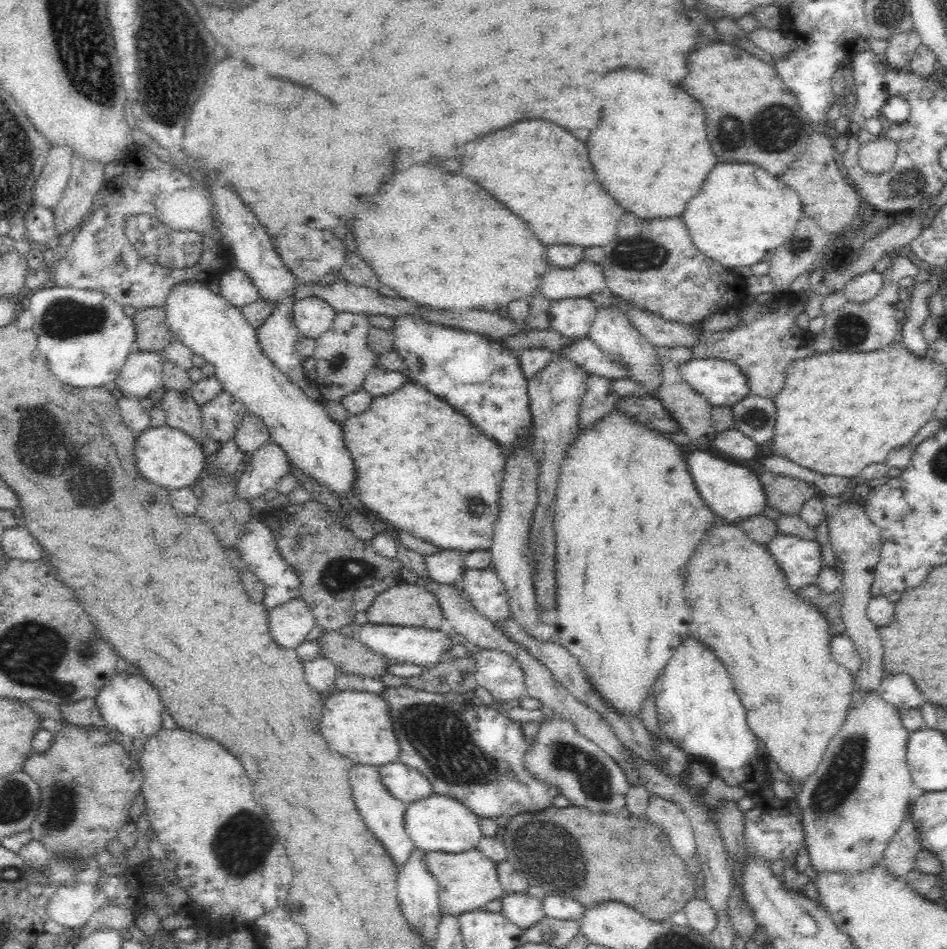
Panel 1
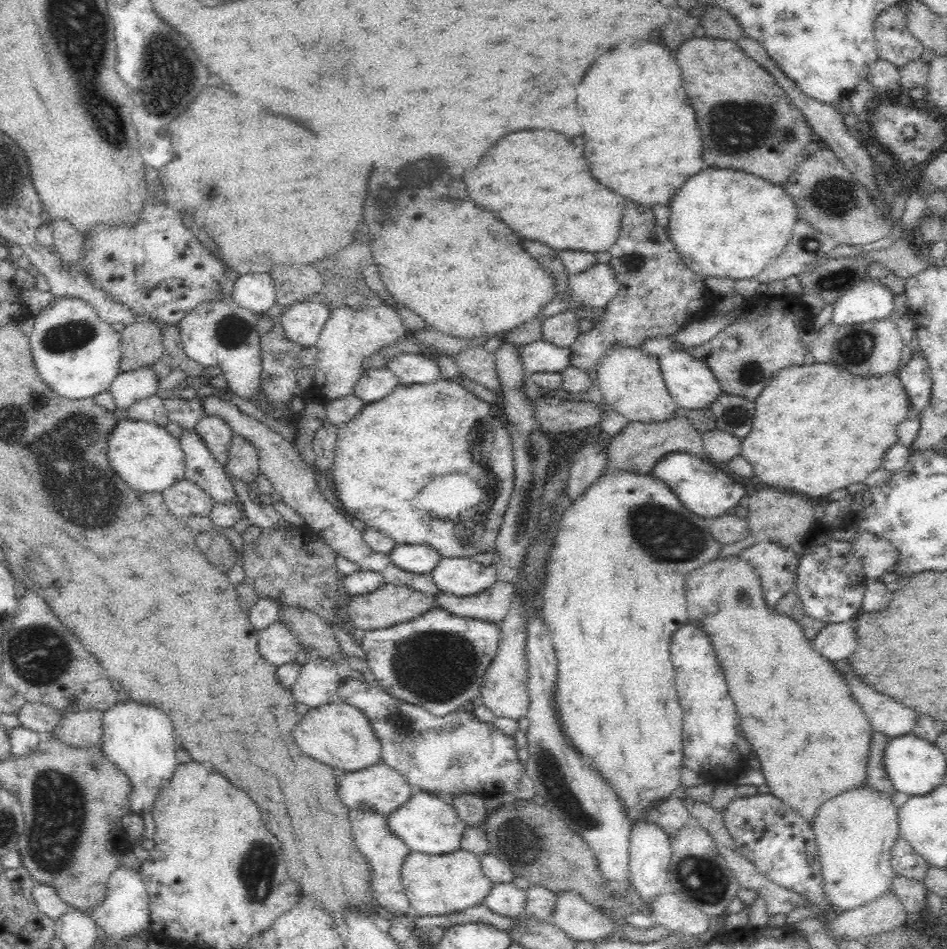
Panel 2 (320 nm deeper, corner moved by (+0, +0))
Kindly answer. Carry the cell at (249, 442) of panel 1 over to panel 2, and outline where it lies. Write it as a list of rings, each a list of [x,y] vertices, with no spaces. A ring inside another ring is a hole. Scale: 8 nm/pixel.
[[[233,435],[228,446],[228,456],[224,473],[232,479],[240,479],[245,483],[253,483],[261,474],[259,456],[252,443],[243,436]]]

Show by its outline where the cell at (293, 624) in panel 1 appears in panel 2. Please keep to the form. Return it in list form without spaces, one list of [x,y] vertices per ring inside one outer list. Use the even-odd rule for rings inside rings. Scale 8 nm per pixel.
[[[272,623],[258,631],[260,654],[275,667],[299,661],[301,646],[284,623]]]

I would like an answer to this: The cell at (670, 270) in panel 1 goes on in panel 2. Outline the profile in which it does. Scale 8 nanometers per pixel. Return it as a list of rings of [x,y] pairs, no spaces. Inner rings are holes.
[[[628,202],[621,220],[620,236],[614,246],[608,251],[612,255],[609,264],[618,282],[622,286],[618,296],[610,300],[604,308],[602,316],[594,321],[593,328],[580,332],[576,340],[570,344],[570,365],[579,370],[589,371],[594,368],[604,355],[614,347],[638,347],[646,339],[664,334],[675,335],[688,320],[702,316],[712,308],[711,292],[706,288],[702,275],[688,269],[674,250],[674,244],[669,240],[665,228],[654,219],[651,208],[640,206],[637,202]]]

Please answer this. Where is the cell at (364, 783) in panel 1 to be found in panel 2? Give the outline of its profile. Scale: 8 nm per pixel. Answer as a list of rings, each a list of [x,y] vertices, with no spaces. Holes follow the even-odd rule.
[[[352,809],[348,811],[348,819],[352,824],[352,836],[354,844],[360,850],[360,854],[366,856],[366,861],[370,863],[370,887],[372,887],[372,897],[376,904],[390,911],[393,916],[411,916],[412,908],[404,885],[400,879],[400,868],[406,856],[411,852],[402,840],[399,840],[394,833],[390,832],[386,824],[387,815],[380,815],[370,811],[370,809]]]

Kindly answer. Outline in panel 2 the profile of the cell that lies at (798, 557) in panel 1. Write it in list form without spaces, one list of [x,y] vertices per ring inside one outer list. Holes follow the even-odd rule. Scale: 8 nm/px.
[[[758,540],[737,556],[748,561],[760,577],[762,597],[770,608],[776,606],[786,592],[794,589],[799,559],[788,547]]]

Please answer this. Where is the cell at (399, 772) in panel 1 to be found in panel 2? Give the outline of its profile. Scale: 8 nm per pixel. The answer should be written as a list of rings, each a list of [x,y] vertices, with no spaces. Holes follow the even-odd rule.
[[[380,760],[363,770],[342,773],[342,778],[338,778],[338,796],[348,810],[370,809],[380,815],[389,815],[402,806],[411,794],[410,784],[401,776],[401,773],[385,766]]]

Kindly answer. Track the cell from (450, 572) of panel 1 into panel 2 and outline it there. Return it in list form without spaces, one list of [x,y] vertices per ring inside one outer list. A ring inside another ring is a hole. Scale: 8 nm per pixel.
[[[401,544],[392,548],[388,557],[395,567],[406,572],[426,574],[434,570],[443,556],[428,545]]]

